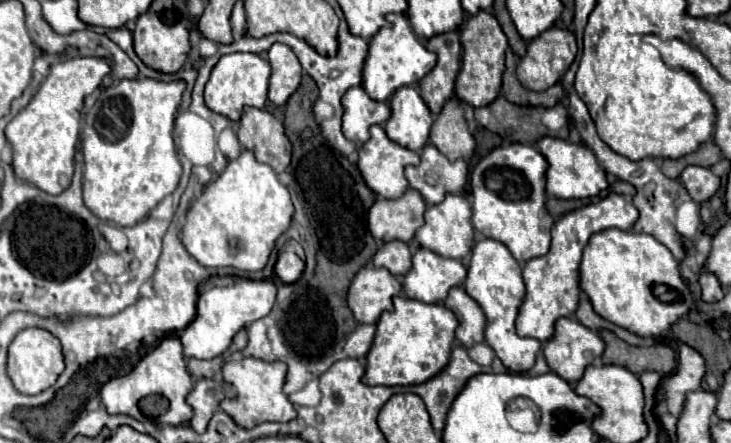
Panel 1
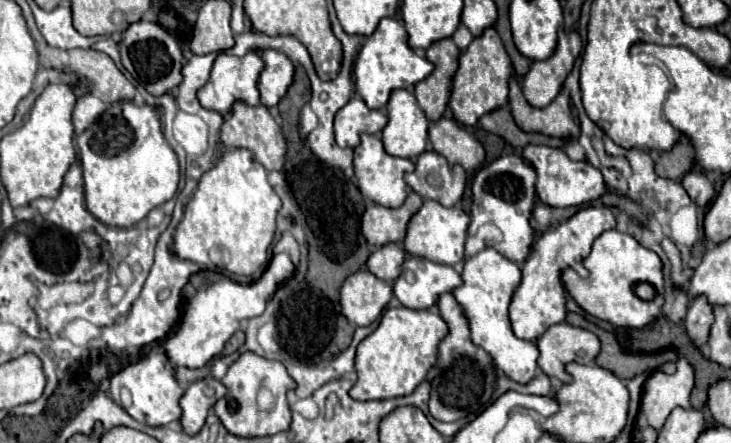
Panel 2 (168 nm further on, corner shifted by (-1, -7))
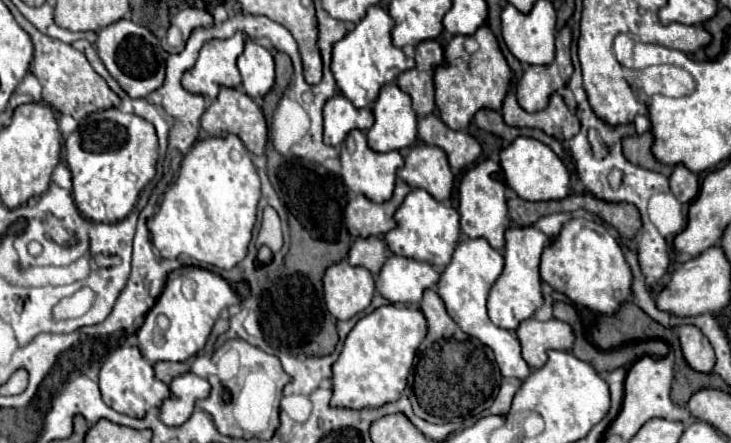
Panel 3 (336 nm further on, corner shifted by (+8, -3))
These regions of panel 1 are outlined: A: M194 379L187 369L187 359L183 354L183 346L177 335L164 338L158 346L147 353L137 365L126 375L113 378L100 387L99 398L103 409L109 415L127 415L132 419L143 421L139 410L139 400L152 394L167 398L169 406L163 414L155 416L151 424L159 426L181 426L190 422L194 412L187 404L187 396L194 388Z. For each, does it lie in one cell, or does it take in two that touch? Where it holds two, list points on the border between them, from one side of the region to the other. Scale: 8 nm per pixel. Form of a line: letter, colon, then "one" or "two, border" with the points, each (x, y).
A: one

